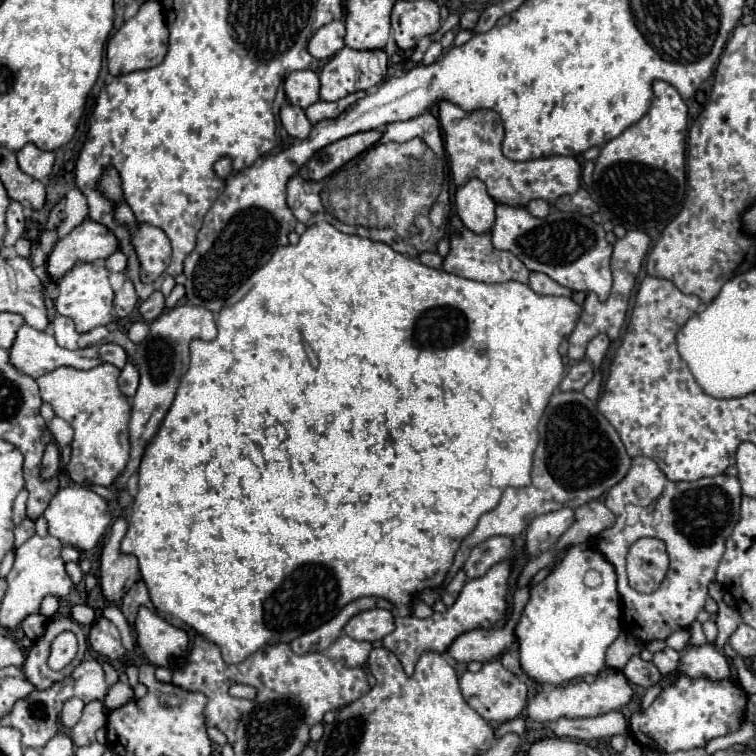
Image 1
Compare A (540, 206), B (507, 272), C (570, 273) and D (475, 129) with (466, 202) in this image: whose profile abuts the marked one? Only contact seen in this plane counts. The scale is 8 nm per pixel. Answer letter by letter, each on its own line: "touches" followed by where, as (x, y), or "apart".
A: apart
B: touches (469, 229)
C: touches (495, 218)
D: touches (485, 187)

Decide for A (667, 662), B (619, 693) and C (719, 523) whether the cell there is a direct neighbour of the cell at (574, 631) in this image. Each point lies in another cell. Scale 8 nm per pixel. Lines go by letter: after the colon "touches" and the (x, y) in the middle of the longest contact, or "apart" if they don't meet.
A: apart
B: touches (562, 683)
C: touches (616, 581)

